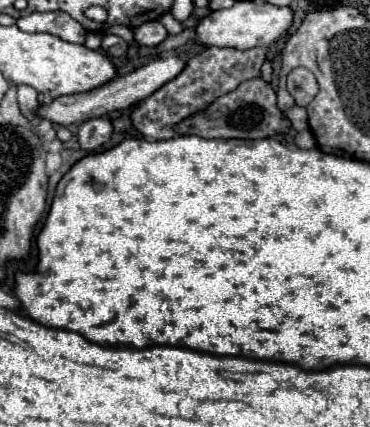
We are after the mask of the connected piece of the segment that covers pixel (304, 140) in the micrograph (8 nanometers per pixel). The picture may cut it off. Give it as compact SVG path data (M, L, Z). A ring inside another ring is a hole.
M309 129L299 131L299 133L295 135L295 145L297 145L299 149L313 149L313 147L315 147L315 139L313 139L311 131L309 131Z

